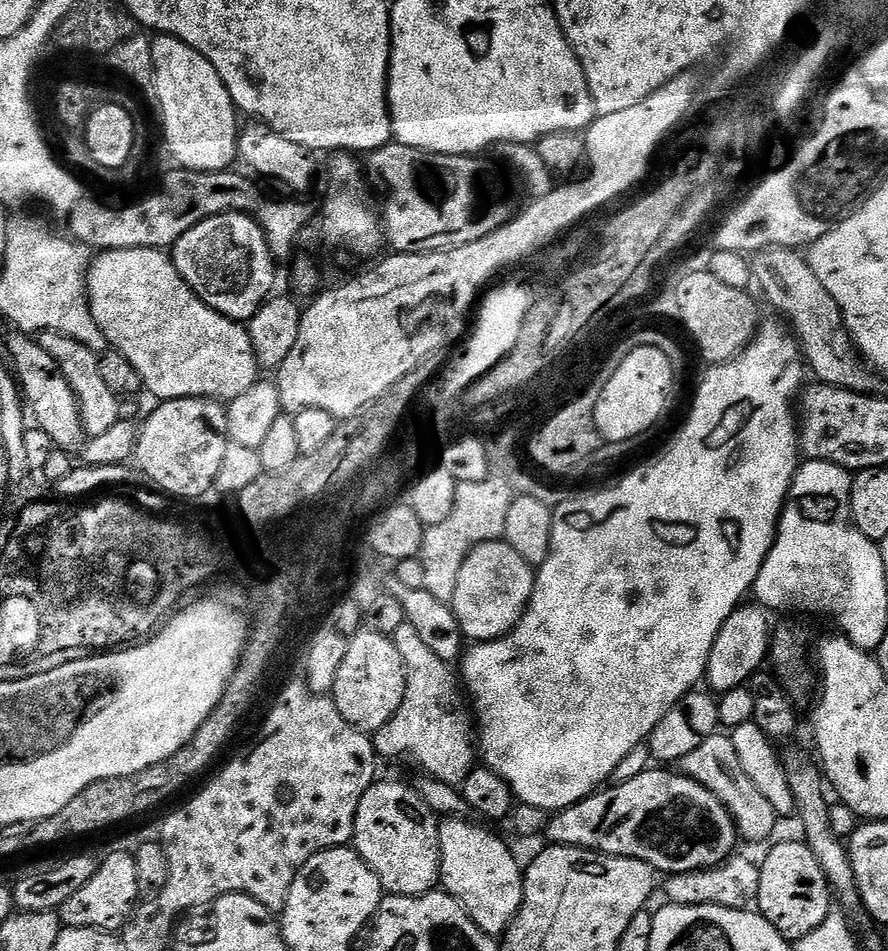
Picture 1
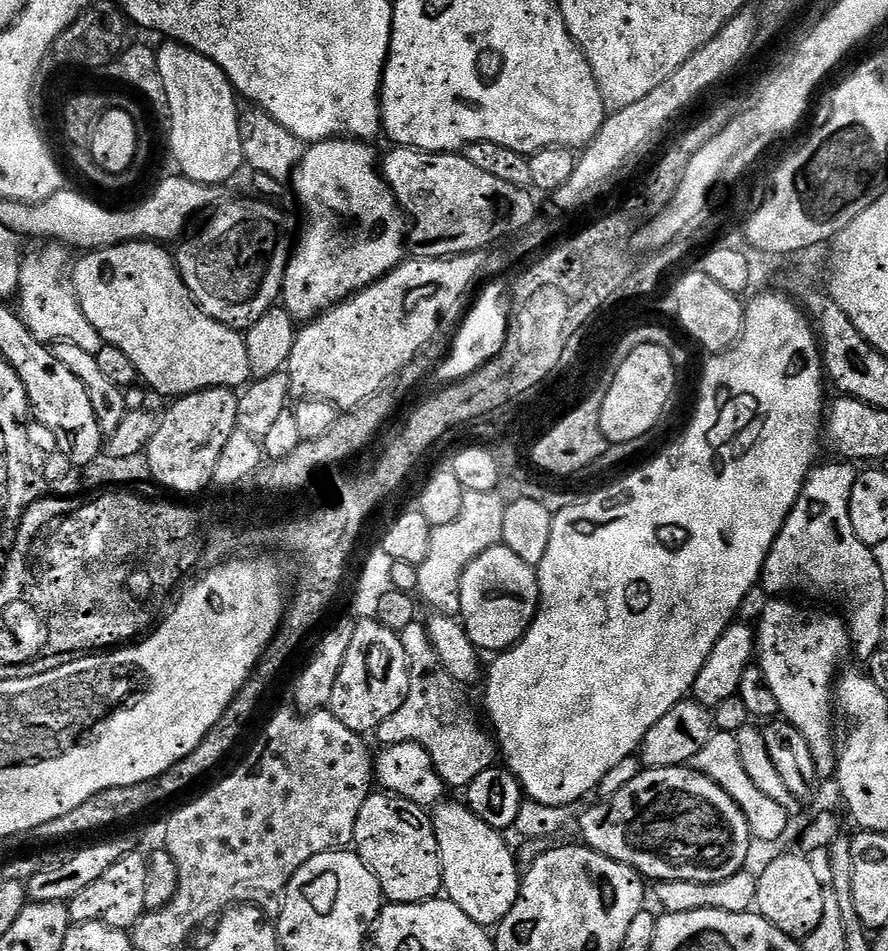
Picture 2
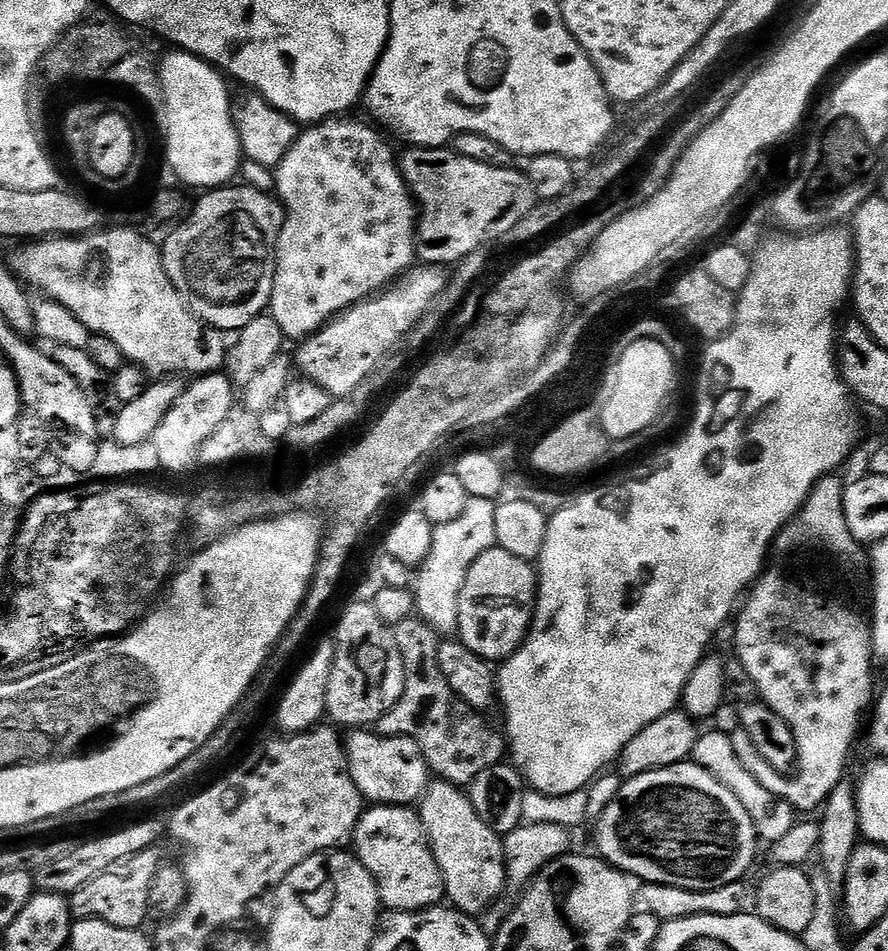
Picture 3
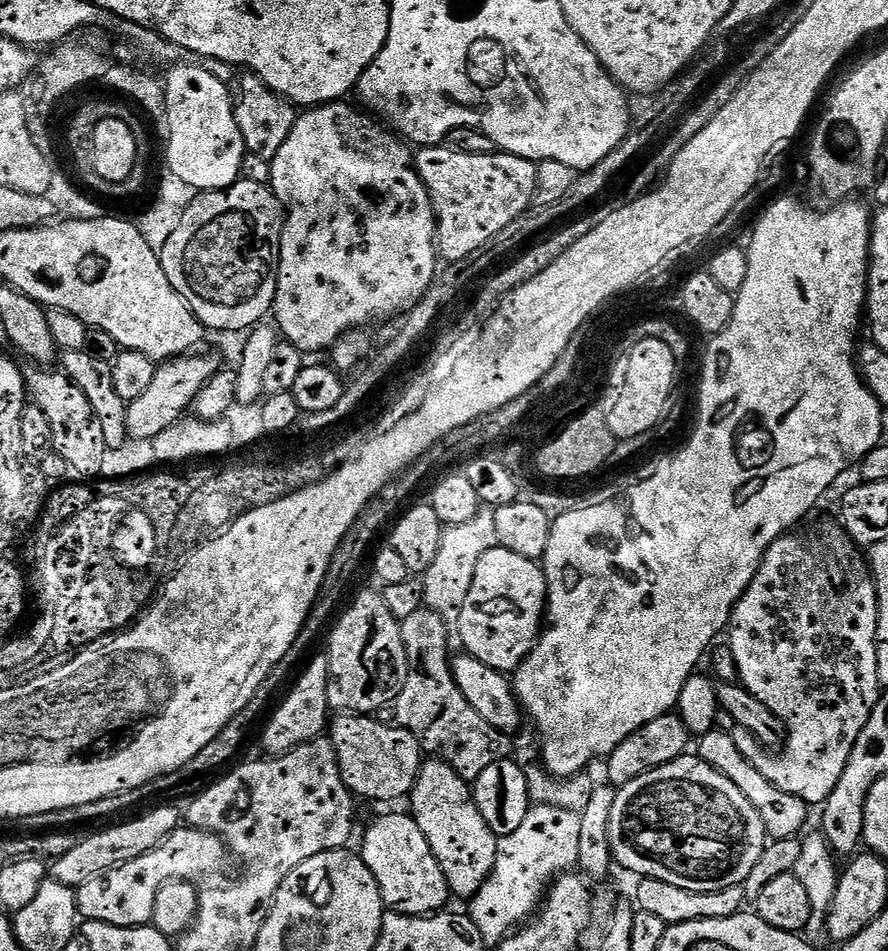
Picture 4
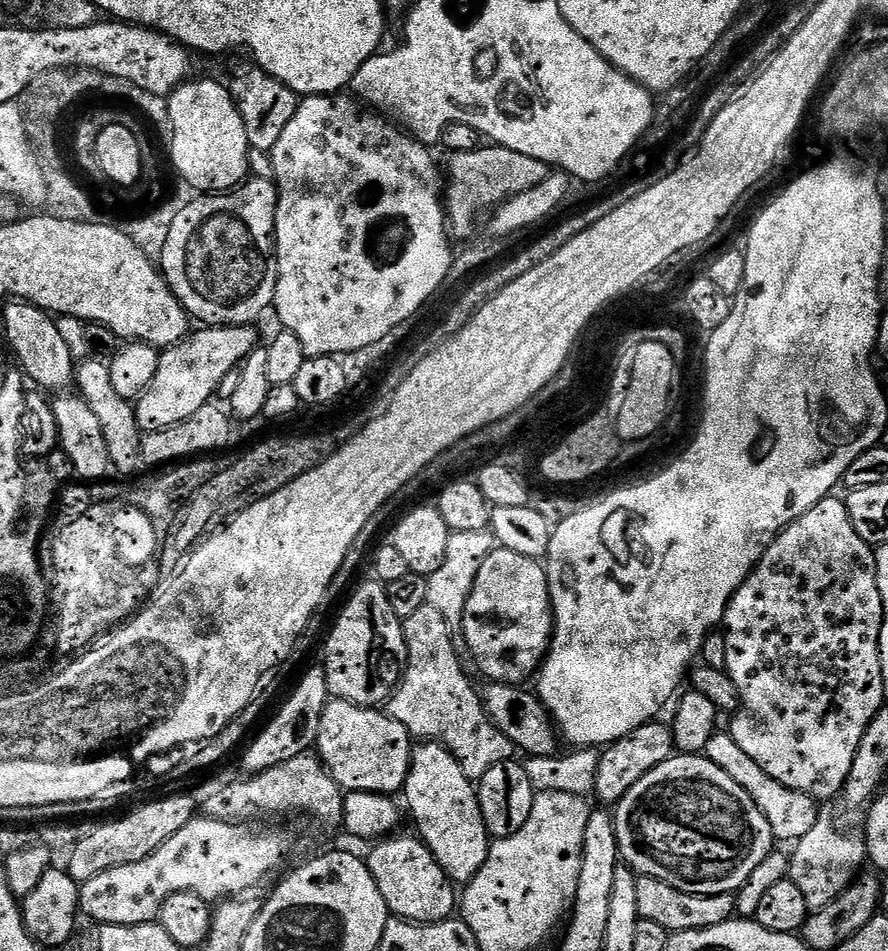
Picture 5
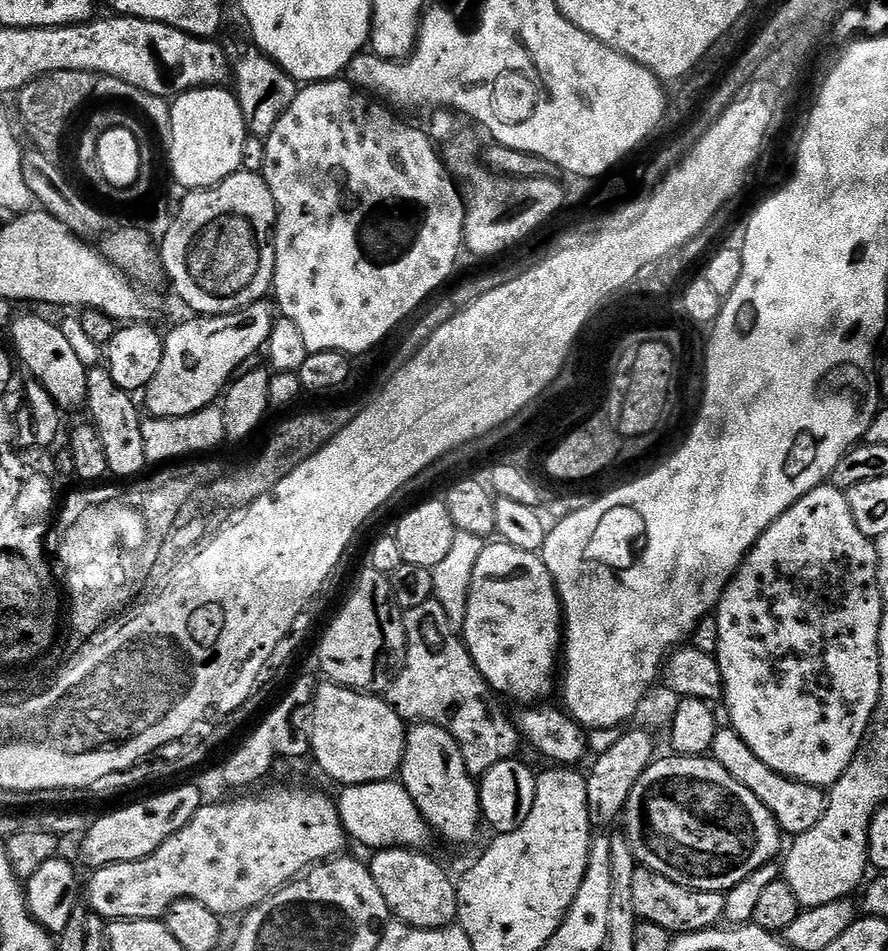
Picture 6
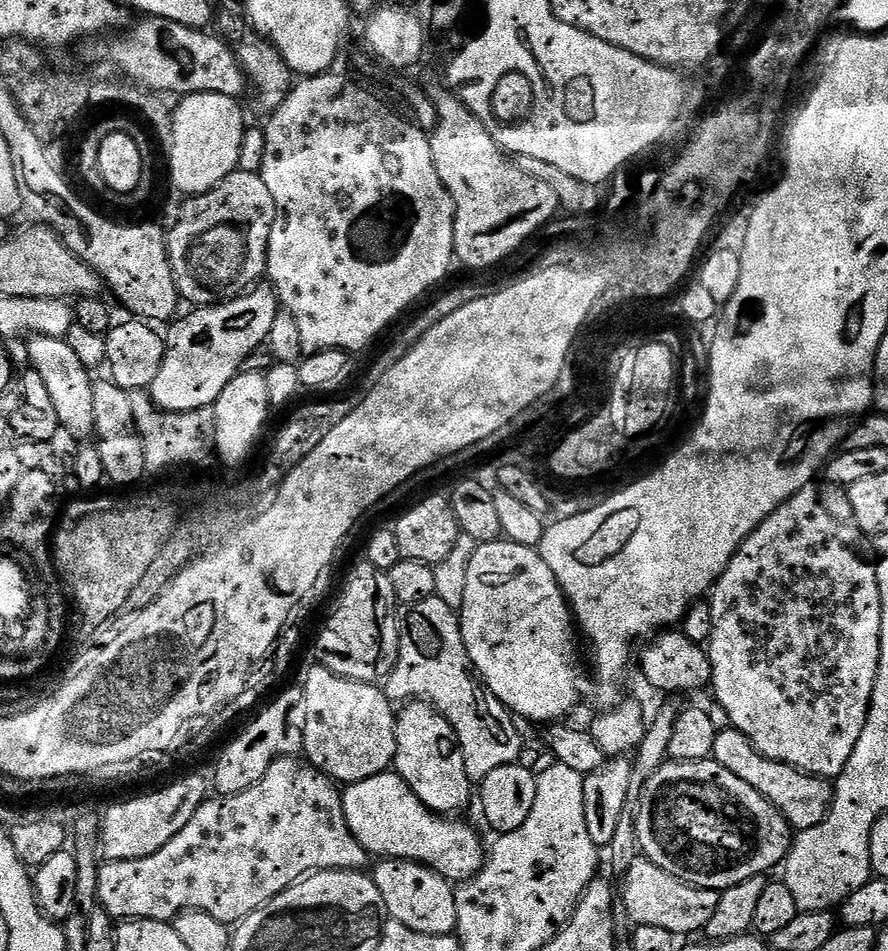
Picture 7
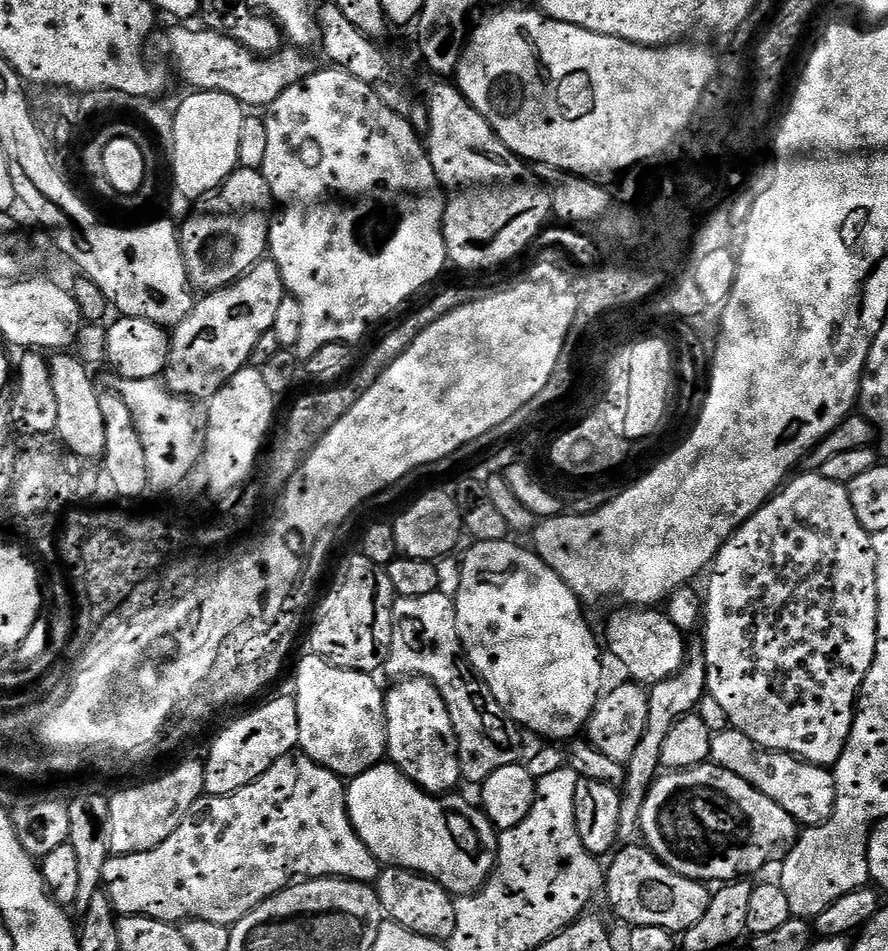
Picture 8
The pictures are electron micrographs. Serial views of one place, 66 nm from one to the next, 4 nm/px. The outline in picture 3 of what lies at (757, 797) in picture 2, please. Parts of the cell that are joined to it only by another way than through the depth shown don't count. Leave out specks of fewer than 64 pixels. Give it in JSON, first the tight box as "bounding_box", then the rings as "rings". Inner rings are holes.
{"bounding_box":[691,730,798,845],"rings":[[[708,730],[708,733],[697,735],[696,745],[692,751],[691,763],[702,766],[710,774],[714,774],[714,778],[718,778],[718,782],[722,782],[730,794],[734,794],[734,798],[738,798],[738,802],[742,802],[742,806],[746,810],[746,814],[750,814],[750,818],[756,827],[757,837],[765,845],[772,845],[780,838],[785,837],[787,833],[798,821],[798,813],[792,807],[791,802],[784,799],[783,796],[776,795],[771,787],[768,788],[740,761],[740,756],[736,753],[736,748],[732,745],[733,737],[726,733],[720,733],[715,730]]]}

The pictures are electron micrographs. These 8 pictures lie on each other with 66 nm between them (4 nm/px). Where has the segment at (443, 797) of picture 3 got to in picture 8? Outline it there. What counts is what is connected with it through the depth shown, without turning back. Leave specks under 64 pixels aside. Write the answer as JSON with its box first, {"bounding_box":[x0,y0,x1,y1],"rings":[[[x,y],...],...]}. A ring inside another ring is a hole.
{"bounding_box":[384,678,461,794],"rings":[[[406,678],[396,682],[387,689],[384,698],[384,713],[388,723],[387,759],[399,768],[401,774],[414,781],[423,792],[448,794],[456,783],[461,783],[460,747],[456,741],[456,731],[450,722],[450,710],[446,710],[446,702],[442,702],[442,694],[428,680]]]}

